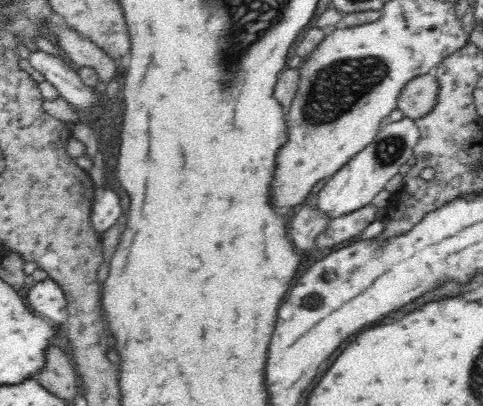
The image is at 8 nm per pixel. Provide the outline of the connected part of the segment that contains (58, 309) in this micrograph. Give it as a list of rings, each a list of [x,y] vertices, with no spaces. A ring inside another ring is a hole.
[[[47,277],[36,282],[28,291],[28,304],[38,316],[53,324],[64,326],[68,319],[67,301],[64,289],[56,280]]]

